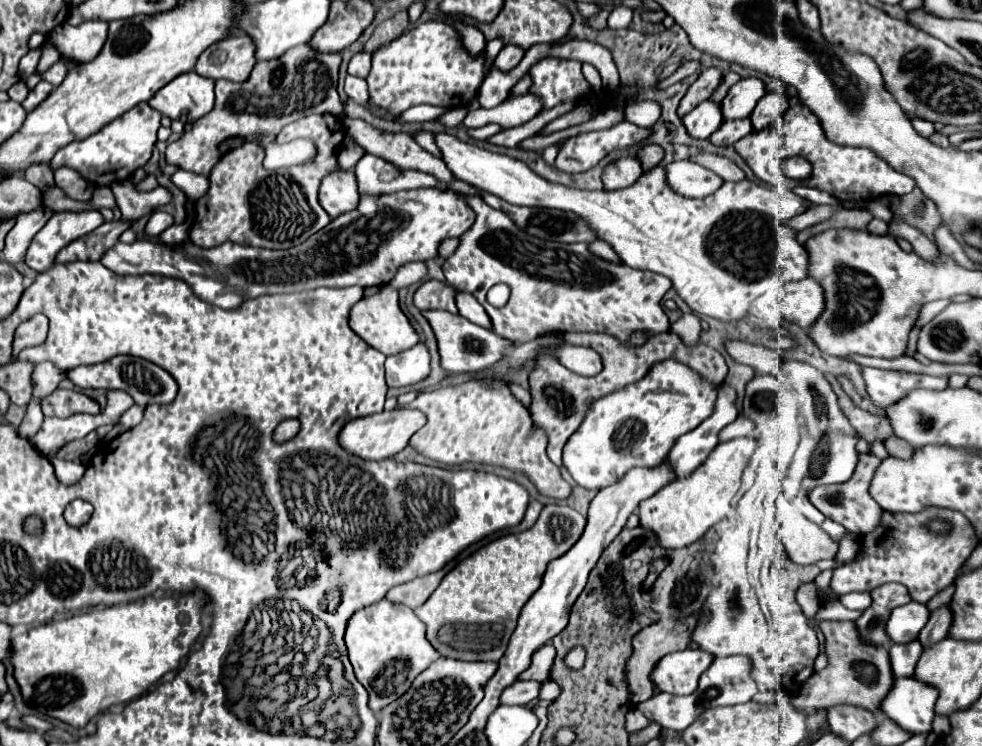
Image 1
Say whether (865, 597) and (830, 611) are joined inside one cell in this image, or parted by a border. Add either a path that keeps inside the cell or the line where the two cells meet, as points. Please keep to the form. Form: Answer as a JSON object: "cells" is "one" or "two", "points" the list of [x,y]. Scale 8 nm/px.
{"cells":"two","points":[[838,600],[842,603],[842,606],[845,606],[847,609],[862,612]]}

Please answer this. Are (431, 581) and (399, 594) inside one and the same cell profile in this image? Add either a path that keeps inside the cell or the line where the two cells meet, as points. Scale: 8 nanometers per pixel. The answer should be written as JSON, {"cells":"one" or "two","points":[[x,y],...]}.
{"cells":"one","points":[[414,587]]}

